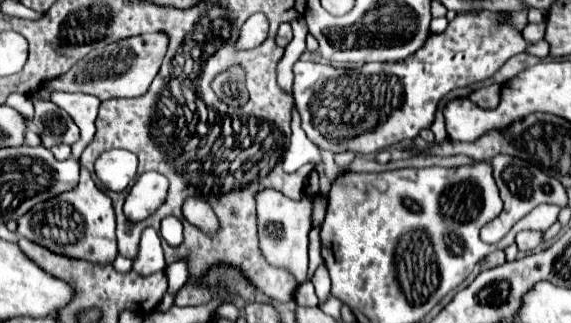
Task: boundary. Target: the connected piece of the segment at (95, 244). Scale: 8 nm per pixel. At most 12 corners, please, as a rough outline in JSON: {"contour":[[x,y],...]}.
{"contour":[[87,169],[71,193],[17,219],[21,237],[111,263],[111,199]]}

